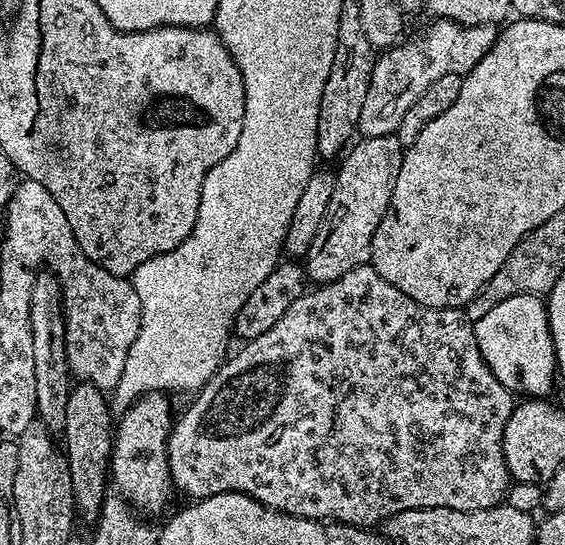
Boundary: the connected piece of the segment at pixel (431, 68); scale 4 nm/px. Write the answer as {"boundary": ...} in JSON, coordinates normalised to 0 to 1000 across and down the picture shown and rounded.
{"boundary":[[[795,33],[775,35],[765,44],[768,48],[747,70],[697,81],[669,105],[657,139],[657,161],[650,161],[650,178],[635,204],[632,246],[639,253],[701,246],[727,191],[735,191],[735,183],[742,183],[742,176],[749,176],[777,139],[830,136],[873,86],[883,61],[878,46],[814,48]]]}

